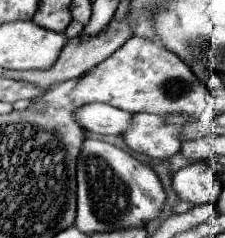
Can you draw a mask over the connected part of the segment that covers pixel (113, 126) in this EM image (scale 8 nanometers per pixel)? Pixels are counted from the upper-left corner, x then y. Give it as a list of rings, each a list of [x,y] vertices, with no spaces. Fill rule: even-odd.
[[[86,104],[78,108],[76,120],[90,132],[96,134],[124,134],[130,128],[132,114],[108,104]]]

